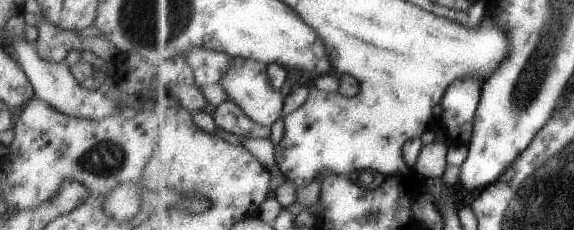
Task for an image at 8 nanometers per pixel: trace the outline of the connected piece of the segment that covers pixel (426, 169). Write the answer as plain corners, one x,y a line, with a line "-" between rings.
442,142
426,145
414,165
419,178
425,181
441,180
448,171
450,148
450,144

